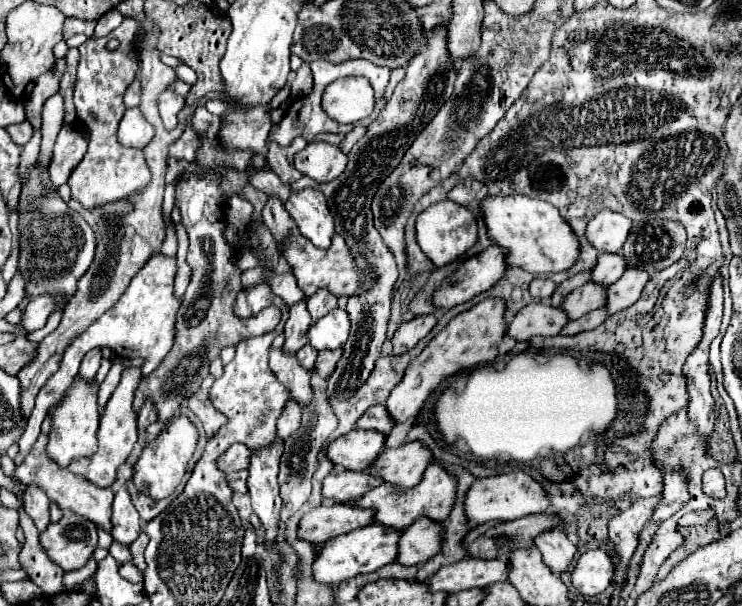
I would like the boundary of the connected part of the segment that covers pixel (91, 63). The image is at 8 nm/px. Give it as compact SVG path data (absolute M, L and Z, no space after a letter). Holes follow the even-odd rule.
M123 19L123 23L101 39L87 39L79 51L79 67L77 67L77 83L75 83L75 107L77 119L87 129L89 149L83 161L73 169L69 177L71 197L81 201L83 207L95 207L109 201L119 201L121 197L131 197L141 191L149 183L149 169L139 149L121 149L117 145L117 121L121 121L121 113L125 113L123 93L129 83L135 79L139 71L139 51L135 49L135 39L139 35L139 23L133 19ZM117 39L119 47L115 51L107 51L107 41Z

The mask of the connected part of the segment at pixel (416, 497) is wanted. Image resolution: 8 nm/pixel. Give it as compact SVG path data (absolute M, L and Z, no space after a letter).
M429 465L425 469L425 475L421 483L413 489L393 489L393 485L381 483L379 487L365 493L361 499L357 499L353 505L359 509L371 509L373 521L389 527L389 529L405 529L405 525L411 525L417 517L425 515L433 521L445 521L455 499L455 481L453 477L441 467L441 465Z

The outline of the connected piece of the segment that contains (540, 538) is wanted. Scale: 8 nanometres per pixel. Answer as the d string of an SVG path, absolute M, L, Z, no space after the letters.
M549 529L537 535L533 543L543 555L543 563L557 575L567 569L573 555L577 553L577 547L567 539L567 535L561 529Z

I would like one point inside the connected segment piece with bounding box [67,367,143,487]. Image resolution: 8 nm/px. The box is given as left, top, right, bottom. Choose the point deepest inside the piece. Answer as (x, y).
(117, 433)

